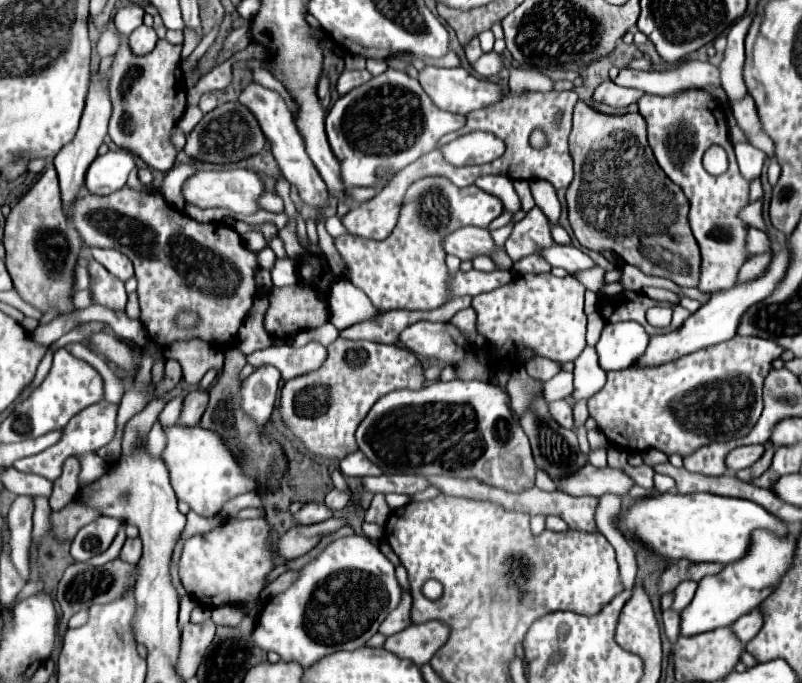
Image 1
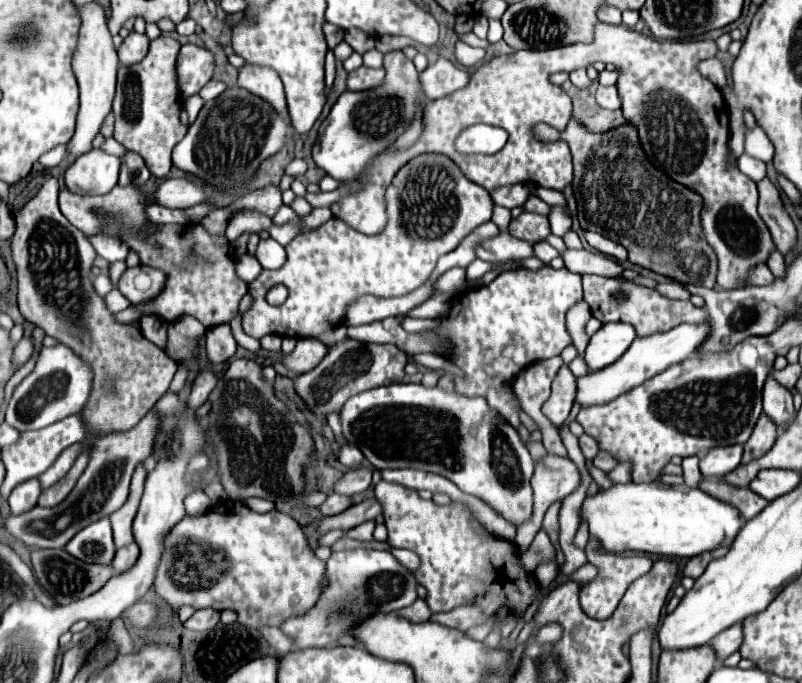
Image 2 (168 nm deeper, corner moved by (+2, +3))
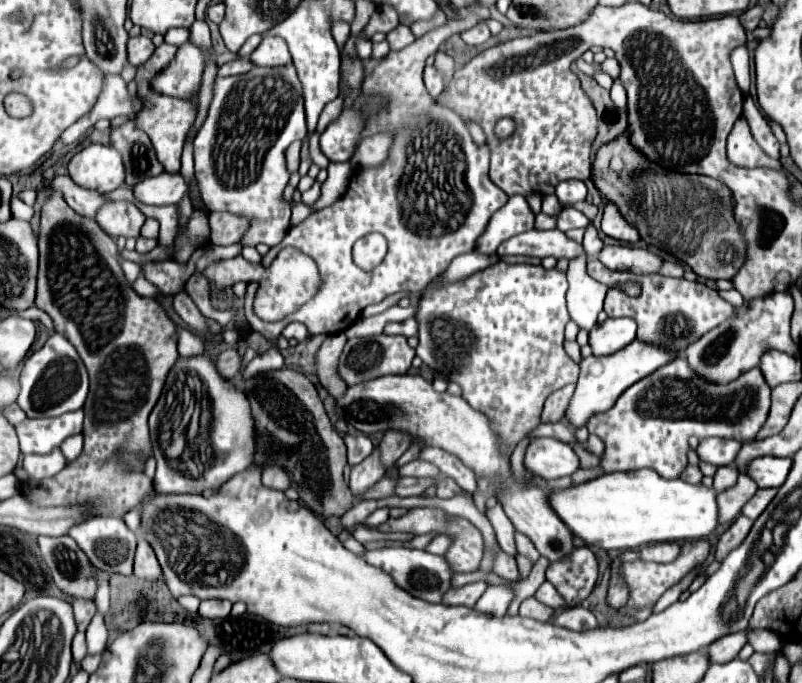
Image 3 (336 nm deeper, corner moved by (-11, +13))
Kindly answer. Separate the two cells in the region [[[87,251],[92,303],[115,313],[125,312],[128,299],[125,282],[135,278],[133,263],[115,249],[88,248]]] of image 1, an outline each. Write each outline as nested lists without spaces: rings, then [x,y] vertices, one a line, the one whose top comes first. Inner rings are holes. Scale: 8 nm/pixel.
[[[88,248],[89,255],[101,263],[104,268],[114,277],[122,282],[128,282],[135,278],[133,263],[123,255],[122,252],[115,249]]]
[[[91,255],[86,258],[88,260],[87,271],[91,280],[89,290],[92,303],[95,306],[106,307],[107,310],[115,311],[115,313],[125,312],[128,299],[125,282],[114,278]]]

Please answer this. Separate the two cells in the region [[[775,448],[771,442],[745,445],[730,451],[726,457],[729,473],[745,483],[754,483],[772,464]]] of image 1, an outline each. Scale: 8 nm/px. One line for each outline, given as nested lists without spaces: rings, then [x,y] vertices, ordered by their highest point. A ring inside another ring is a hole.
[[[766,442],[765,444],[765,454],[762,455],[761,459],[758,459],[757,463],[754,463],[751,467],[747,467],[746,469],[741,469],[741,471],[737,471],[736,477],[740,481],[745,483],[754,483],[755,479],[761,477],[766,470],[769,469],[772,464],[772,458],[775,453],[775,448],[771,442]]]
[[[765,444],[745,445],[730,451],[726,457],[729,473],[735,474],[741,469],[751,467],[765,454]]]

